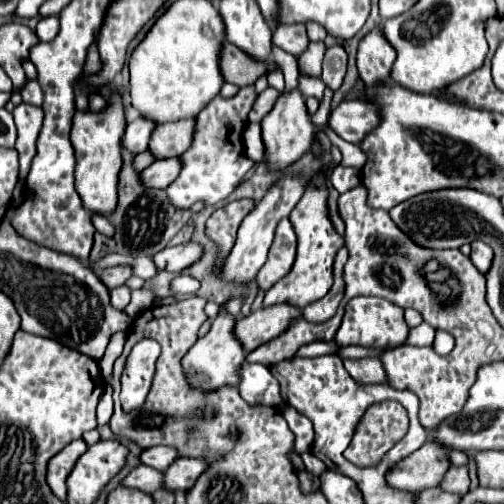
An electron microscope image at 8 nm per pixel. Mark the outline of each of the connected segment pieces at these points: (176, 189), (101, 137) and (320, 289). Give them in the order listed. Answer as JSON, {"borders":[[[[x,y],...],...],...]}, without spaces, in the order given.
{"borders":[[[[245,86],[233,98],[217,96],[209,102],[197,116],[195,140],[191,148],[181,156],[183,170],[179,178],[167,188],[169,200],[177,208],[191,208],[197,200],[205,200],[207,204],[217,204],[225,200],[249,172],[253,162],[245,156],[241,134],[247,124],[247,114],[255,102],[255,86]]],[[[113,96],[113,104],[109,104],[103,112],[75,112],[73,116],[73,128],[71,128],[71,142],[75,148],[77,168],[75,168],[75,188],[77,194],[83,200],[83,206],[89,212],[107,216],[113,214],[117,208],[117,184],[119,184],[119,172],[123,166],[121,158],[121,136],[125,132],[125,118],[123,118],[123,106],[121,98]]],[[[317,176],[305,190],[303,198],[299,204],[293,208],[289,220],[295,228],[299,246],[297,246],[297,258],[291,268],[291,272],[281,278],[271,290],[265,292],[263,306],[273,306],[273,304],[293,304],[297,308],[305,308],[309,302],[323,298],[331,284],[333,284],[333,258],[337,250],[343,246],[343,236],[339,236],[327,216],[327,186],[325,186],[325,176]]]]}

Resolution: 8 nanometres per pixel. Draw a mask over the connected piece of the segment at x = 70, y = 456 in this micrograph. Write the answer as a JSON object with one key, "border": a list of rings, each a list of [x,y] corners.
{"border":[[[73,440],[71,444],[67,444],[59,454],[55,454],[51,460],[49,460],[49,470],[47,470],[47,482],[53,490],[53,494],[59,498],[59,500],[65,500],[65,492],[67,492],[67,476],[69,472],[73,470],[77,458],[87,450],[87,444],[85,440]]]}

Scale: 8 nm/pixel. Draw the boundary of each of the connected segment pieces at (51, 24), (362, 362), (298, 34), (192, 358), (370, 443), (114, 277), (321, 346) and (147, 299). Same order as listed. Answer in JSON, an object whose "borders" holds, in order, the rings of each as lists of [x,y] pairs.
{"borders":[[[[47,16],[47,18],[41,18],[39,24],[37,24],[37,36],[41,42],[49,42],[57,36],[59,32],[59,16]]],[[[379,358],[343,359],[343,365],[353,380],[361,384],[387,384],[385,368]]],[[[291,24],[291,26],[277,26],[273,32],[273,44],[293,56],[299,56],[305,52],[309,40],[303,24]]],[[[225,304],[219,308],[217,318],[211,324],[211,330],[197,340],[197,344],[185,354],[183,358],[183,368],[189,376],[189,382],[193,386],[201,386],[207,390],[225,386],[225,384],[239,384],[239,376],[237,370],[241,366],[241,362],[245,362],[245,350],[241,346],[241,342],[235,336],[235,322],[237,318],[233,314],[229,314],[225,310]]],[[[385,400],[385,402],[373,404],[365,412],[365,416],[353,436],[353,442],[345,450],[345,458],[357,466],[375,466],[407,434],[407,428],[409,428],[407,412],[397,400]]],[[[113,266],[113,268],[105,268],[99,278],[105,282],[105,286],[109,290],[125,284],[129,278],[133,276],[133,268],[131,266]]],[[[313,342],[303,348],[299,348],[297,356],[325,356],[325,354],[339,354],[339,346],[331,342]]],[[[141,288],[141,290],[133,290],[133,296],[131,296],[131,302],[129,306],[125,308],[125,312],[135,312],[131,314],[133,318],[137,318],[143,310],[147,310],[155,300],[155,292],[153,290],[147,290],[147,288]]]]}

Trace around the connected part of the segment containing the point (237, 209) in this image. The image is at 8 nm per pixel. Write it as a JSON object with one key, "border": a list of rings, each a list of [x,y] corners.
{"border":[[[235,200],[221,208],[217,208],[207,220],[207,234],[219,244],[221,256],[227,256],[235,242],[235,232],[245,218],[253,210],[253,200]]]}

